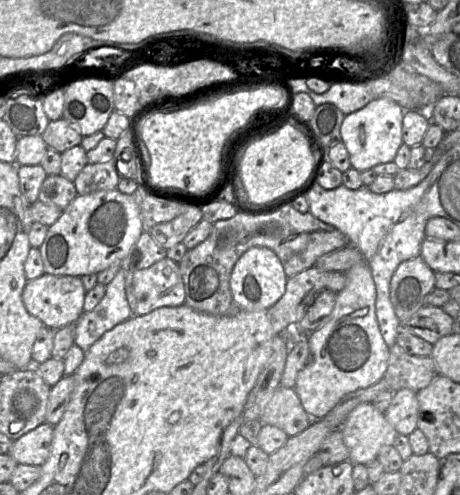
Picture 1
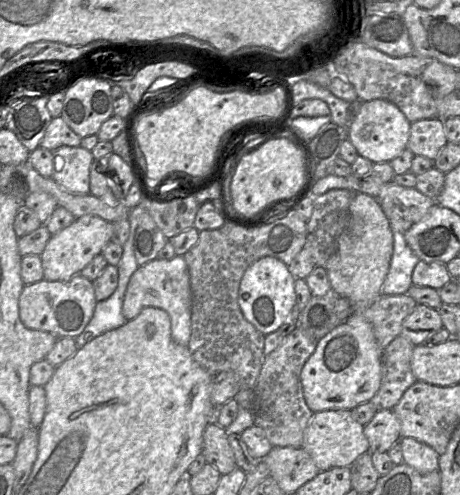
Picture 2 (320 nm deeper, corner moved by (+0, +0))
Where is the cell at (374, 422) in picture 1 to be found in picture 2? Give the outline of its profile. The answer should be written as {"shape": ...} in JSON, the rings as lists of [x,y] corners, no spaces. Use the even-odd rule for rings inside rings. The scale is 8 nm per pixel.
{"shape":[[[350,410],[315,412],[304,431],[302,447],[310,454],[320,471],[350,467],[359,456],[369,452],[364,427],[353,418]]]}

